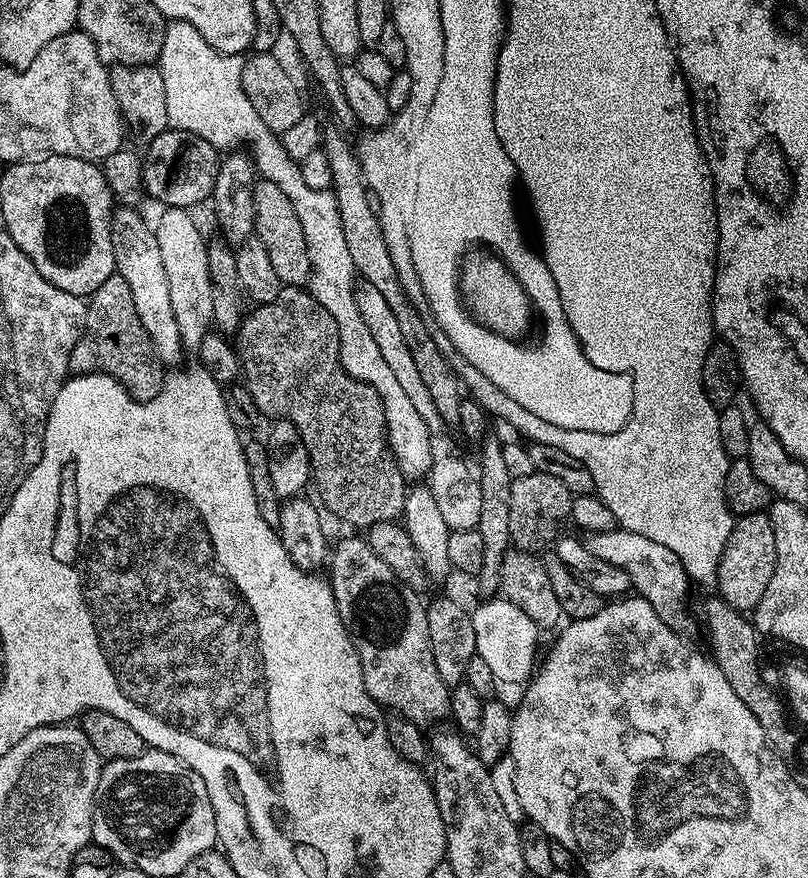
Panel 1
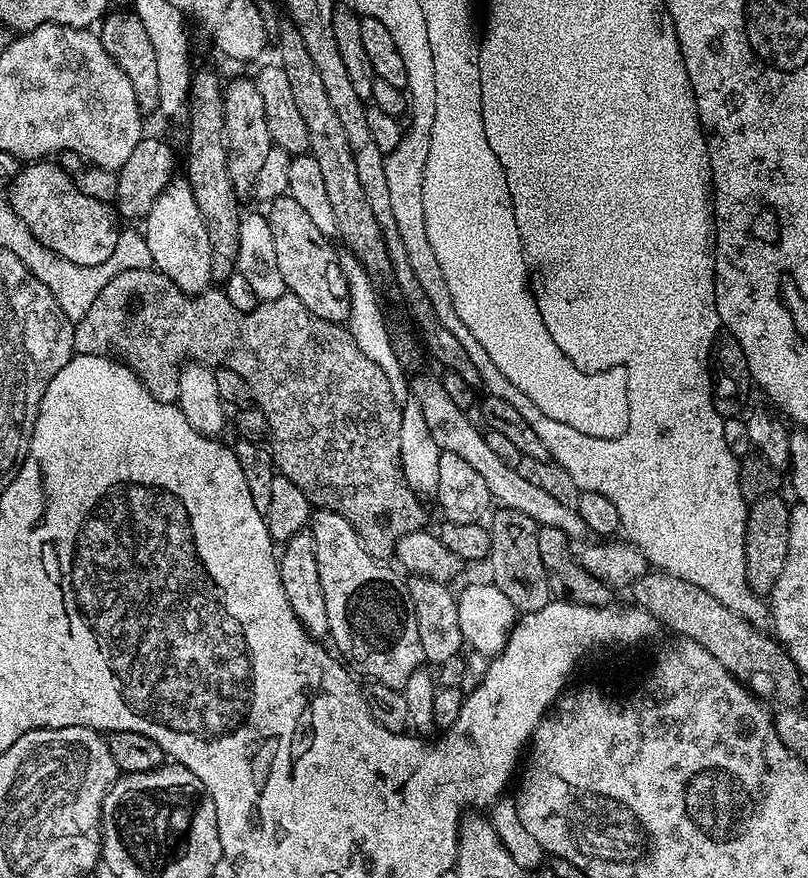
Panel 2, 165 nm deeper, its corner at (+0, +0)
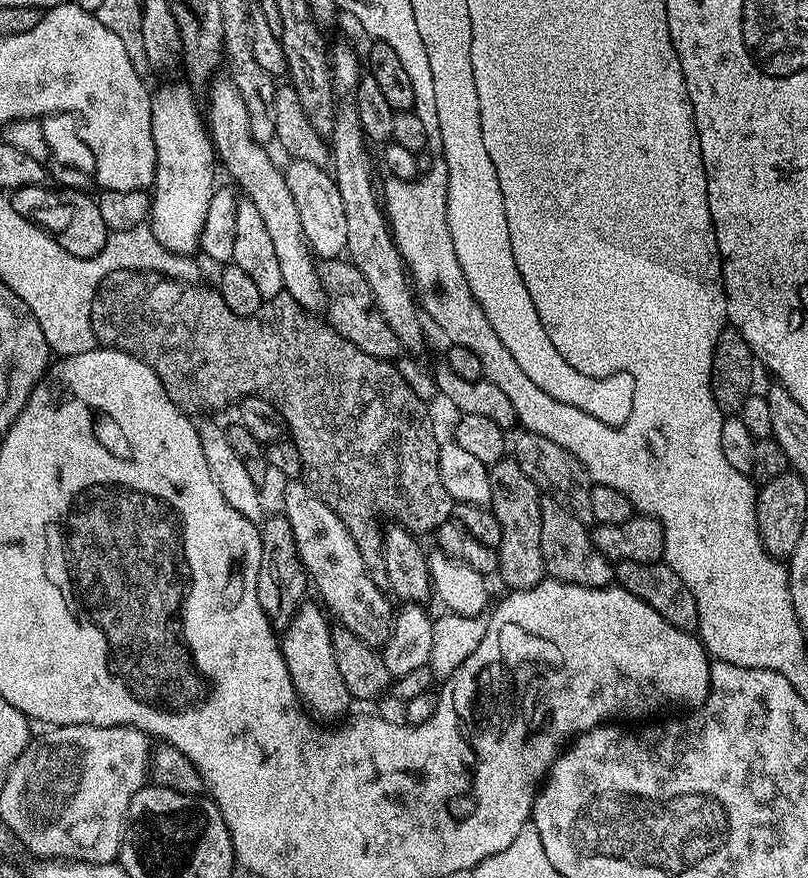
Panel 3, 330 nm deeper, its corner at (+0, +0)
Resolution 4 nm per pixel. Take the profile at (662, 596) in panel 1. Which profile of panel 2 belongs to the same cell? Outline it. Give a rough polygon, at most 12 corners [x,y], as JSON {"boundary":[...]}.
{"boundary":[[418,376],[414,399],[441,452],[458,454],[499,507],[589,539],[582,514],[526,482],[446,395]]}

